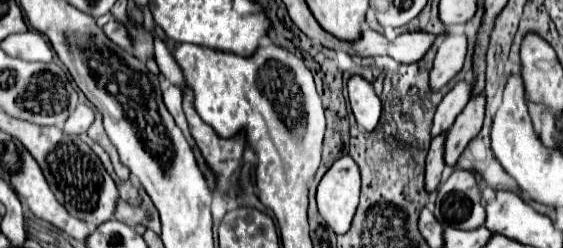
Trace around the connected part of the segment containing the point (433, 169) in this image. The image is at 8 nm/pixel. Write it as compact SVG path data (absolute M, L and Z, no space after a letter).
M440 133L440 137L434 137L430 151L428 151L428 159L426 159L426 189L428 191L436 189L440 175L446 167L444 155L442 155L444 153L444 137L446 137L446 133Z

